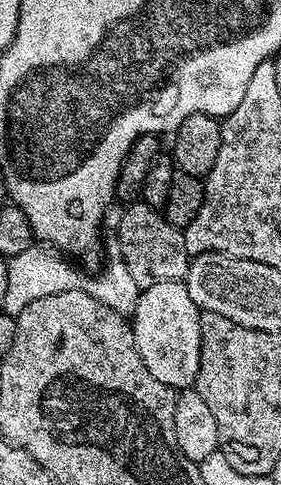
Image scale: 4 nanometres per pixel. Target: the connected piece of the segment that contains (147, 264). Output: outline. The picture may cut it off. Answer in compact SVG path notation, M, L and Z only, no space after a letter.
M131 202L126 205L123 217L119 220L120 256L129 270L133 282L137 282L140 290L153 286L157 282L182 281L187 274L189 253L185 246L185 238L180 229L174 228L163 217L158 208L150 208L142 202Z

